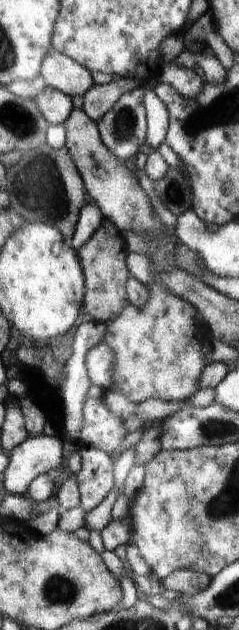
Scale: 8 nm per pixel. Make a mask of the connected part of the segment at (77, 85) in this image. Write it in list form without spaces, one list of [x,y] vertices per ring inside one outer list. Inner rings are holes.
[[[53,49],[48,50],[43,57],[40,75],[47,87],[69,97],[83,96],[94,85],[91,72]]]

